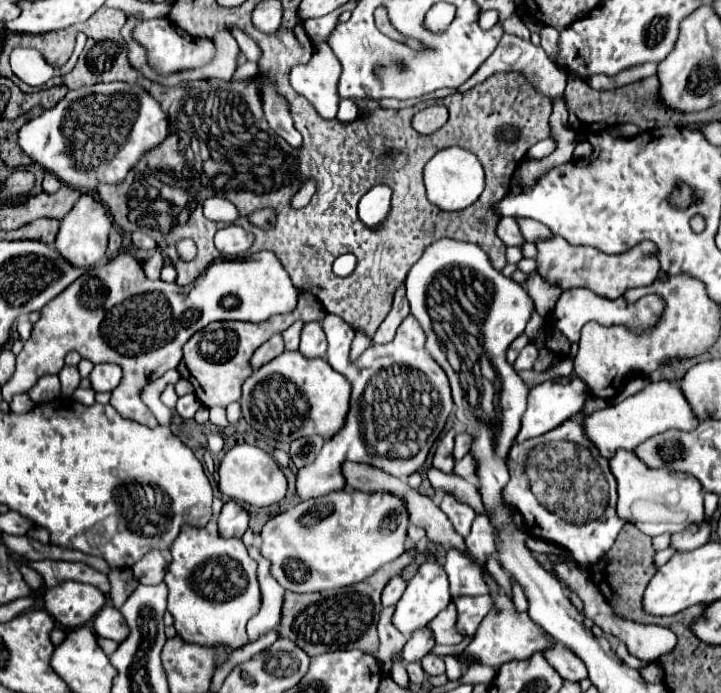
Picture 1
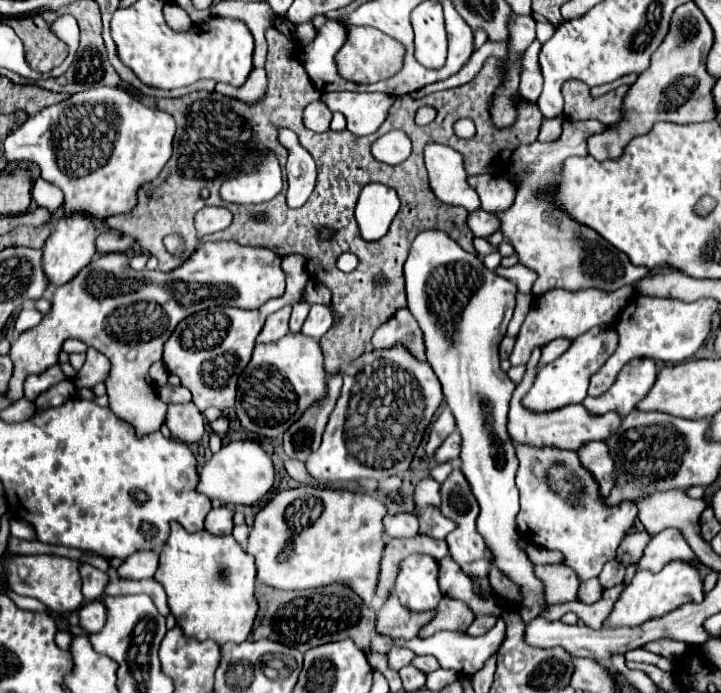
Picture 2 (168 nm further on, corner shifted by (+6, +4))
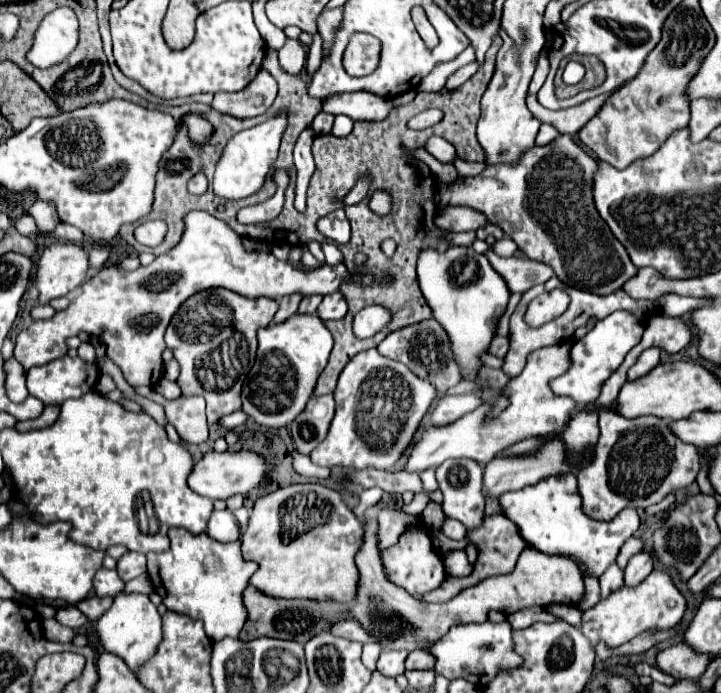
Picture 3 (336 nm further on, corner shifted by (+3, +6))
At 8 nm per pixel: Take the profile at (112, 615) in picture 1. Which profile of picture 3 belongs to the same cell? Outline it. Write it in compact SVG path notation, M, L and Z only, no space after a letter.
M76 606L58 610L56 620L58 620L60 624L64 624L64 626L70 626L72 630L82 630L82 626L88 624L88 618L86 618L86 616L84 616Z

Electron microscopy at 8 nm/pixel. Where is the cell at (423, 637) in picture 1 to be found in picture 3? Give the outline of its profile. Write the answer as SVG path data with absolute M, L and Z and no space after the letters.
M386 650L380 654L378 658L378 672L382 672L384 676L398 676L404 672L404 660L406 660L408 652L406 650Z

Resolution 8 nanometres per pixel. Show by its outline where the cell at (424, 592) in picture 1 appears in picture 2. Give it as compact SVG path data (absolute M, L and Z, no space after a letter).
M411 554L399 564L395 592L401 604L413 612L431 610L443 598L437 584L437 562L427 554Z

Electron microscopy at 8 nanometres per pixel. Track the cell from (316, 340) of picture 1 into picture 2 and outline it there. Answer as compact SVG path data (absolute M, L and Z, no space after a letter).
M315 304L311 306L311 312L303 324L303 334L319 340L333 324L333 312L329 310L327 304Z

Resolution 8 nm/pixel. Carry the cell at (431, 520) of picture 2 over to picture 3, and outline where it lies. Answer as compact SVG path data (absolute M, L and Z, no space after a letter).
M446 518L446 520L444 520L442 532L444 532L448 538L454 538L454 540L462 540L462 538L464 538L464 526L462 526L458 520L452 520L452 518Z

